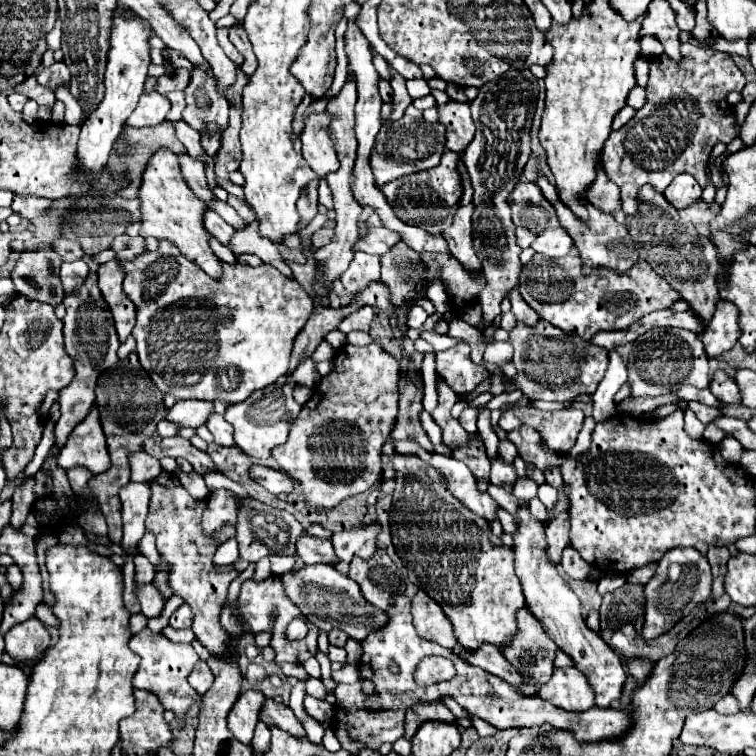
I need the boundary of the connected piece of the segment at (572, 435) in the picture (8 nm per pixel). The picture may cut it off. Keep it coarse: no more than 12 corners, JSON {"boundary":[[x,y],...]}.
{"boundary":[[532,405],[506,411],[500,427],[538,429],[556,451],[574,447],[584,413],[576,407],[540,411]]}

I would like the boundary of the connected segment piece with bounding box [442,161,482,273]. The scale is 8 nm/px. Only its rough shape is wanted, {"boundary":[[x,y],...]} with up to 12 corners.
{"boundary":[[460,161],[463,194],[448,233],[452,257],[472,273],[482,269],[472,247],[473,189]]}

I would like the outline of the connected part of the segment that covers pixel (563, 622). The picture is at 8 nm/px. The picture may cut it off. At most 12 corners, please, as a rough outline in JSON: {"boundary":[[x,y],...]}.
{"boundary":[[528,507],[514,533],[516,575],[530,613],[612,707],[620,657],[590,631],[580,601],[546,559]]}

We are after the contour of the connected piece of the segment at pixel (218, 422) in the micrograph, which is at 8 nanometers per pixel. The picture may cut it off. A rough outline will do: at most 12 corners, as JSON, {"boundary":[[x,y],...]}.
{"boundary":[[214,413],[206,427],[222,447],[234,447],[234,427]]}

